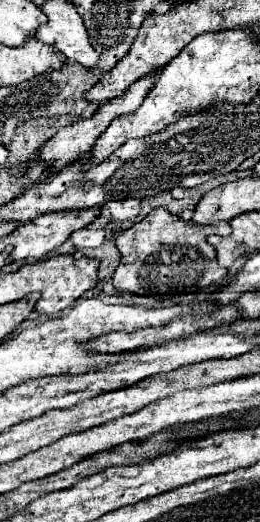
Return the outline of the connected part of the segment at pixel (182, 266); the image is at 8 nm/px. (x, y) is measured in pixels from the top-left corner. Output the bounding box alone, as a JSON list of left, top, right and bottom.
[112,207,232,299]

